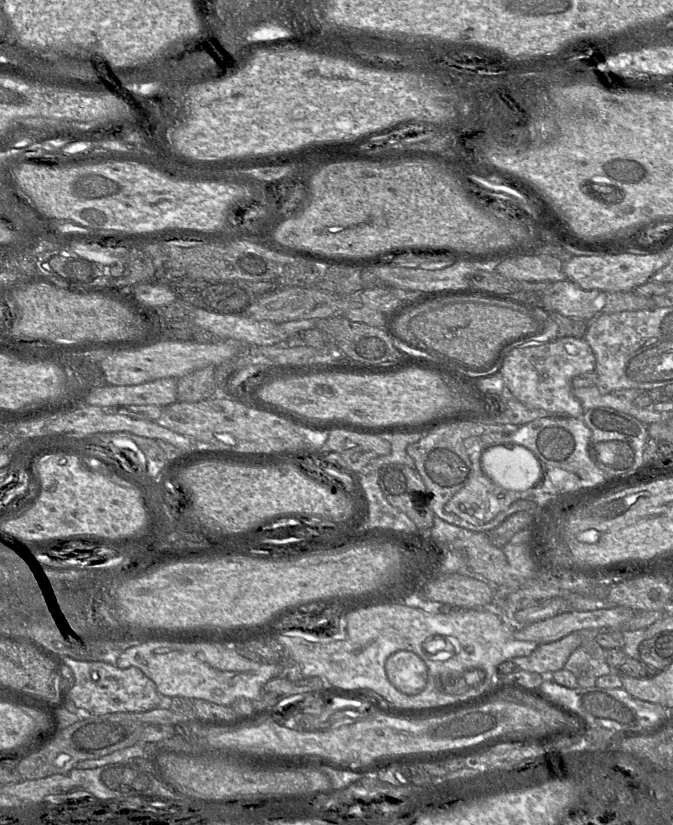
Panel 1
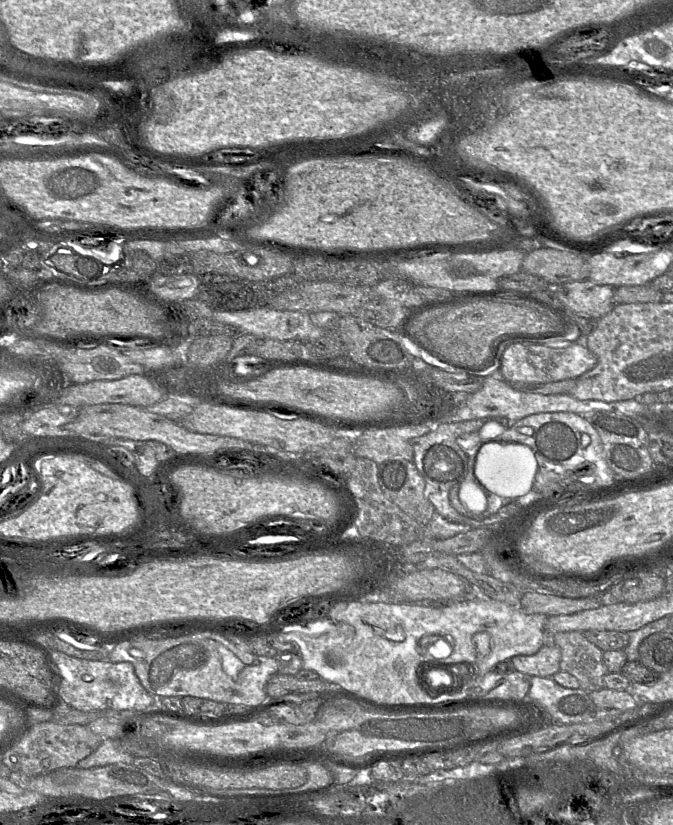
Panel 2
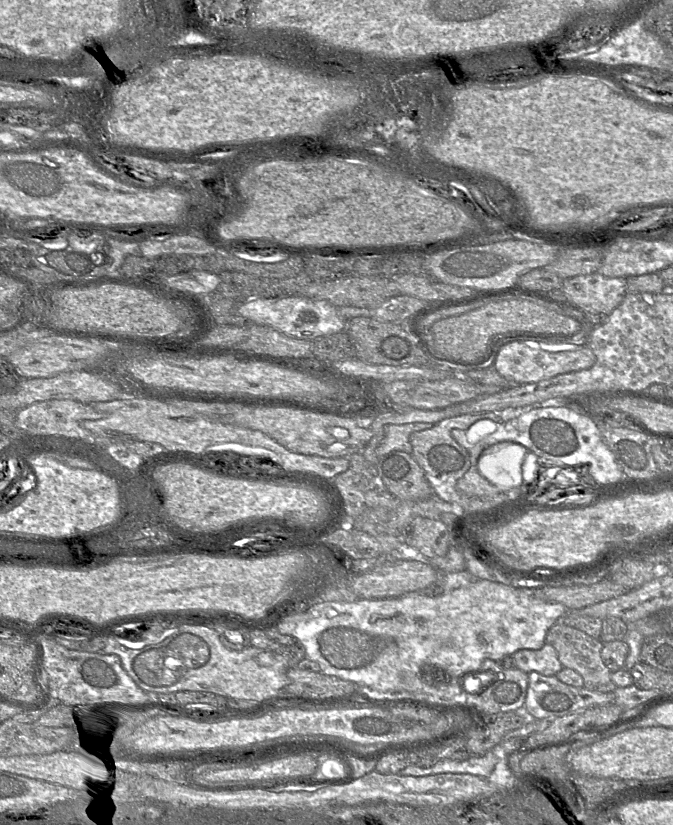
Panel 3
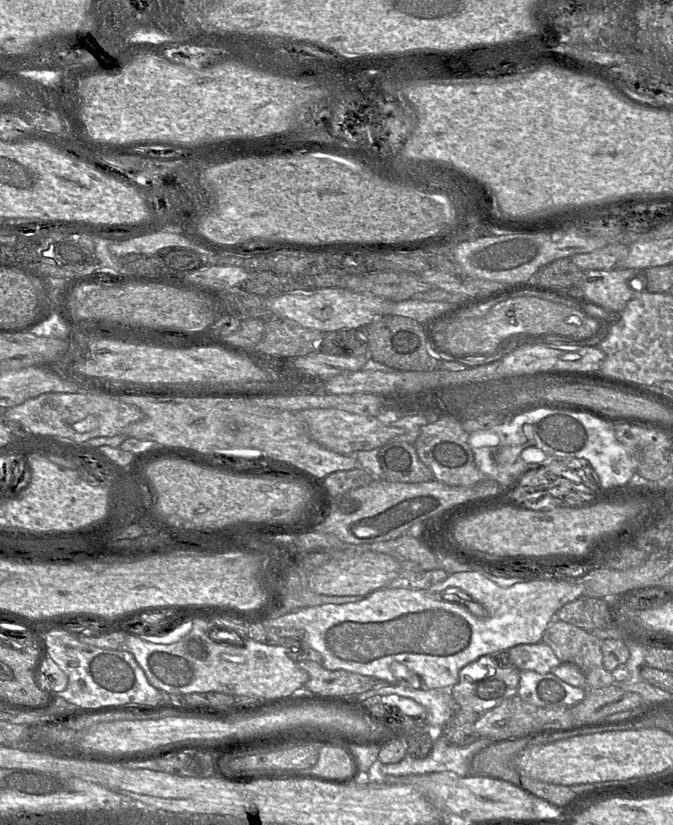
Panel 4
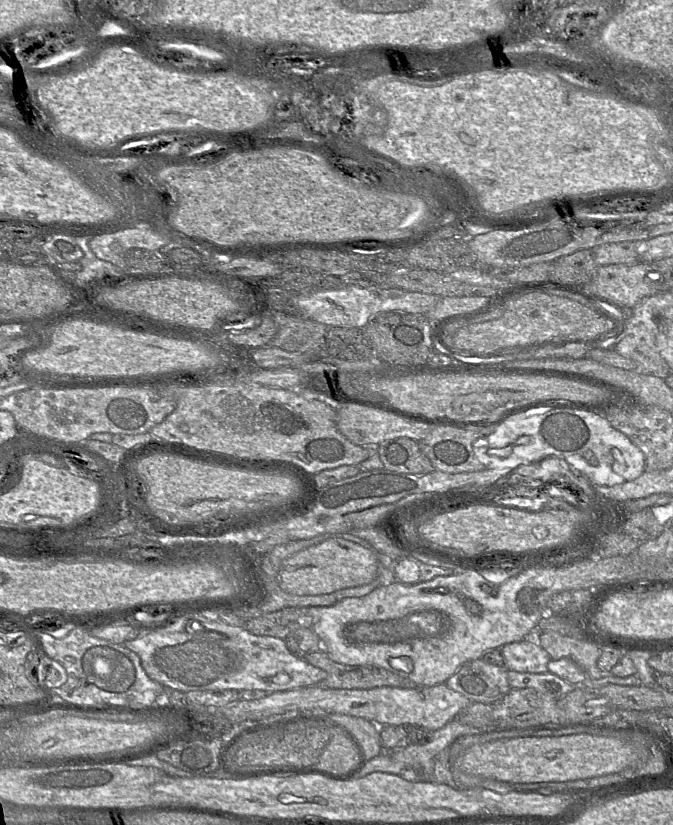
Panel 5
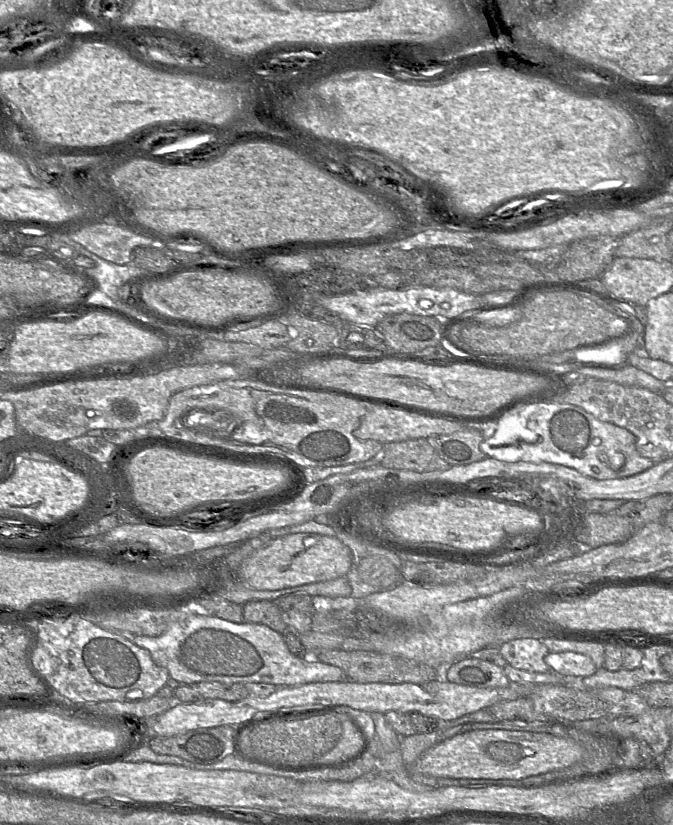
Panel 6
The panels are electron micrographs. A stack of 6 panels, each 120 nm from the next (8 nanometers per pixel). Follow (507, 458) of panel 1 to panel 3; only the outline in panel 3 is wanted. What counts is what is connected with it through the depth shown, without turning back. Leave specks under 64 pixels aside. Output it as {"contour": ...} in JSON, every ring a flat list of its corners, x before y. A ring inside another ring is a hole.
{"contour":[[496,443,479,457,478,472,502,491,520,487,523,483,522,464,526,454,527,449,518,443]]}

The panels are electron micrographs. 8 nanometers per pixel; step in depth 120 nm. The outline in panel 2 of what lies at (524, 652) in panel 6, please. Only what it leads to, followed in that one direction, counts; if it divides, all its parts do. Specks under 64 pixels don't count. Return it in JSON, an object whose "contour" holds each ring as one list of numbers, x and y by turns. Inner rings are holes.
{"contour":[[547,640,535,654,512,658,514,669,531,677,553,677,560,671,560,661,560,648]]}

